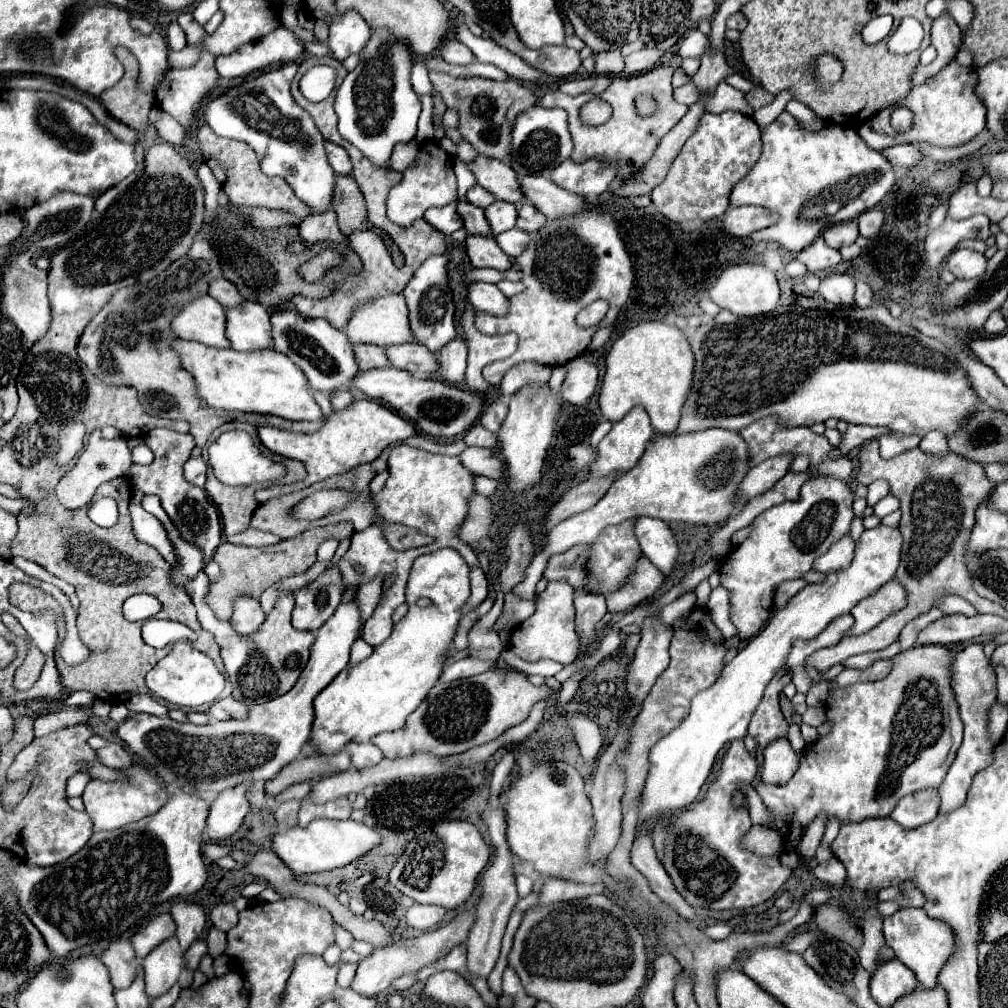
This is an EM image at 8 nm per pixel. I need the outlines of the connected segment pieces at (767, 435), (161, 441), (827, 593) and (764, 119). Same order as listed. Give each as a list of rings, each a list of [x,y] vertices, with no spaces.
[[[768,417],[768,419],[760,419],[752,425],[748,425],[746,429],[740,431],[740,435],[744,437],[744,441],[748,443],[750,449],[750,465],[758,465],[760,461],[774,457],[774,455],[782,455],[782,453],[792,453],[792,455],[808,455],[810,457],[810,465],[816,467],[816,475],[836,475],[838,479],[848,481],[852,477],[852,461],[848,457],[840,457],[840,459],[828,459],[830,453],[830,443],[824,435],[816,435],[812,433],[808,427],[780,427],[776,423],[776,417]]]
[[[152,429],[144,437],[144,443],[154,453],[154,461],[146,467],[132,465],[130,471],[128,471],[130,483],[136,489],[140,489],[142,493],[158,495],[160,501],[162,501],[162,507],[168,513],[168,517],[180,529],[180,535],[186,541],[198,545],[204,551],[204,561],[208,561],[222,541],[222,529],[220,529],[218,511],[216,511],[214,503],[208,499],[206,491],[202,487],[196,487],[196,485],[188,483],[184,479],[184,473],[182,473],[182,467],[188,461],[192,449],[194,449],[192,435],[188,435],[188,433],[182,435],[182,433],[176,433],[176,431],[170,431],[170,429]]]
[[[880,524],[865,530],[856,543],[852,563],[844,571],[826,575],[824,583],[806,585],[788,601],[784,609],[774,611],[766,627],[756,633],[750,643],[742,647],[738,655],[722,669],[718,681],[692,699],[688,717],[652,747],[646,785],[638,797],[638,827],[648,827],[668,811],[686,809],[696,801],[700,787],[710,775],[716,753],[736,737],[746,737],[748,721],[762,699],[762,691],[774,673],[784,667],[792,641],[816,637],[832,619],[850,613],[856,601],[872,595],[893,579],[900,563],[901,550],[902,535],[898,528]]]
[[[780,93],[770,105],[766,105],[766,107],[762,107],[762,109],[758,109],[758,111],[754,113],[754,121],[756,121],[760,127],[766,127],[770,121],[774,121],[774,119],[784,111],[784,105],[788,103],[788,99],[792,99],[790,93]]]

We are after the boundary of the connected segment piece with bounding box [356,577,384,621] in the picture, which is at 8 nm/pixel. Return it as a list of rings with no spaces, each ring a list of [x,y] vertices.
[[[374,577],[366,585],[362,585],[356,593],[356,601],[358,601],[360,611],[362,611],[362,621],[370,619],[376,605],[378,605],[378,599],[380,599],[380,593],[382,593],[382,579],[384,577]]]

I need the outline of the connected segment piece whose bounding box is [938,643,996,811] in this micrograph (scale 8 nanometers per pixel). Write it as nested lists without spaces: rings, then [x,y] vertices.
[[[970,643],[962,651],[956,653],[952,663],[952,689],[960,707],[960,717],[964,721],[964,741],[956,753],[954,763],[948,769],[944,783],[938,787],[940,793],[940,811],[952,811],[966,801],[968,787],[972,777],[982,769],[988,767],[992,761],[992,743],[986,737],[986,713],[990,705],[996,701],[996,673],[988,663],[988,657],[982,651],[984,645]]]

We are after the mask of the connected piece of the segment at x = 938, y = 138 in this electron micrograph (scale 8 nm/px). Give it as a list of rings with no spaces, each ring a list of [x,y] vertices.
[[[952,59],[952,63],[948,63],[940,73],[928,79],[928,83],[914,87],[902,101],[888,105],[888,107],[906,107],[914,113],[912,127],[906,133],[898,133],[890,137],[886,133],[868,129],[868,131],[860,131],[858,135],[864,139],[864,143],[868,143],[868,147],[874,147],[876,151],[900,143],[914,143],[914,141],[926,141],[936,147],[964,145],[986,127],[986,107],[982,99],[976,95],[976,83],[978,83],[976,69],[962,67],[956,59]]]

